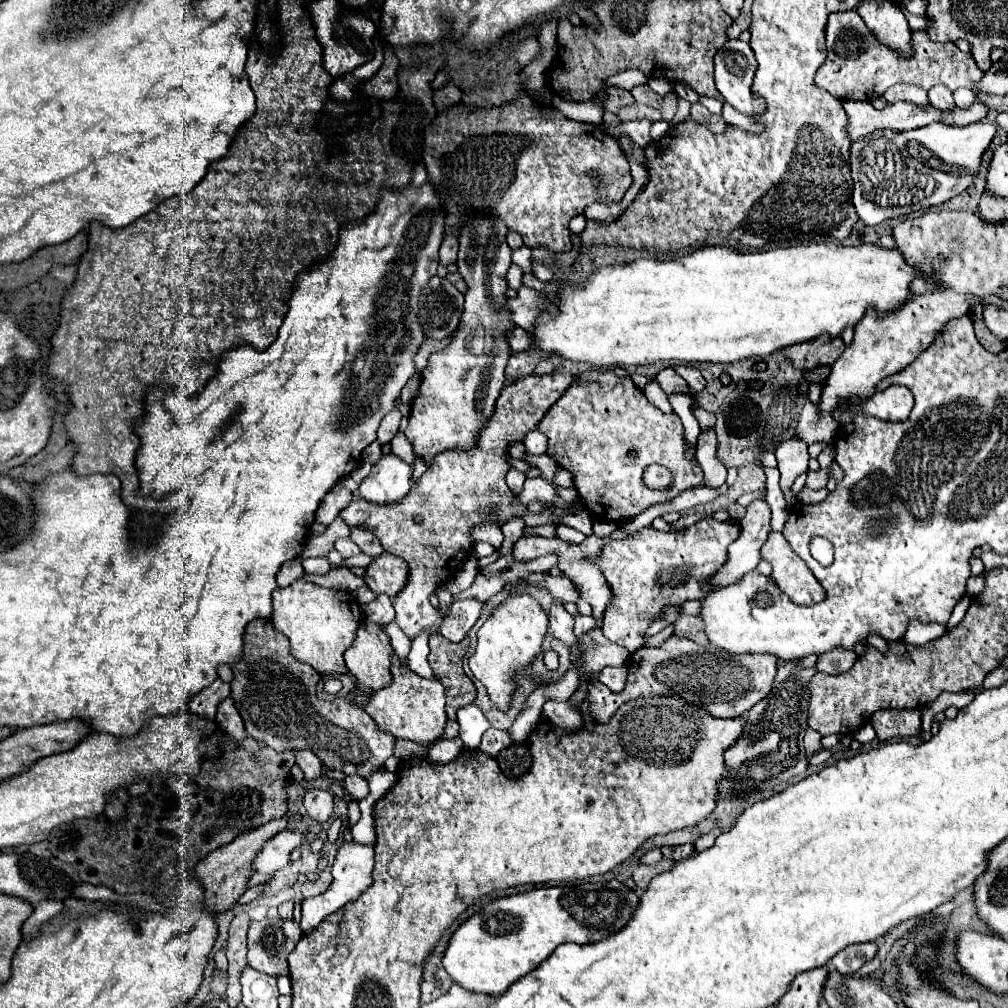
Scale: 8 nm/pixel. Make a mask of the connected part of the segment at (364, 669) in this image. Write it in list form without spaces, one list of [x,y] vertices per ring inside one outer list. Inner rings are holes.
[[[361,624],[357,640],[345,652],[345,662],[355,678],[355,690],[373,694],[385,688],[391,680],[391,654],[389,636],[377,624]]]

